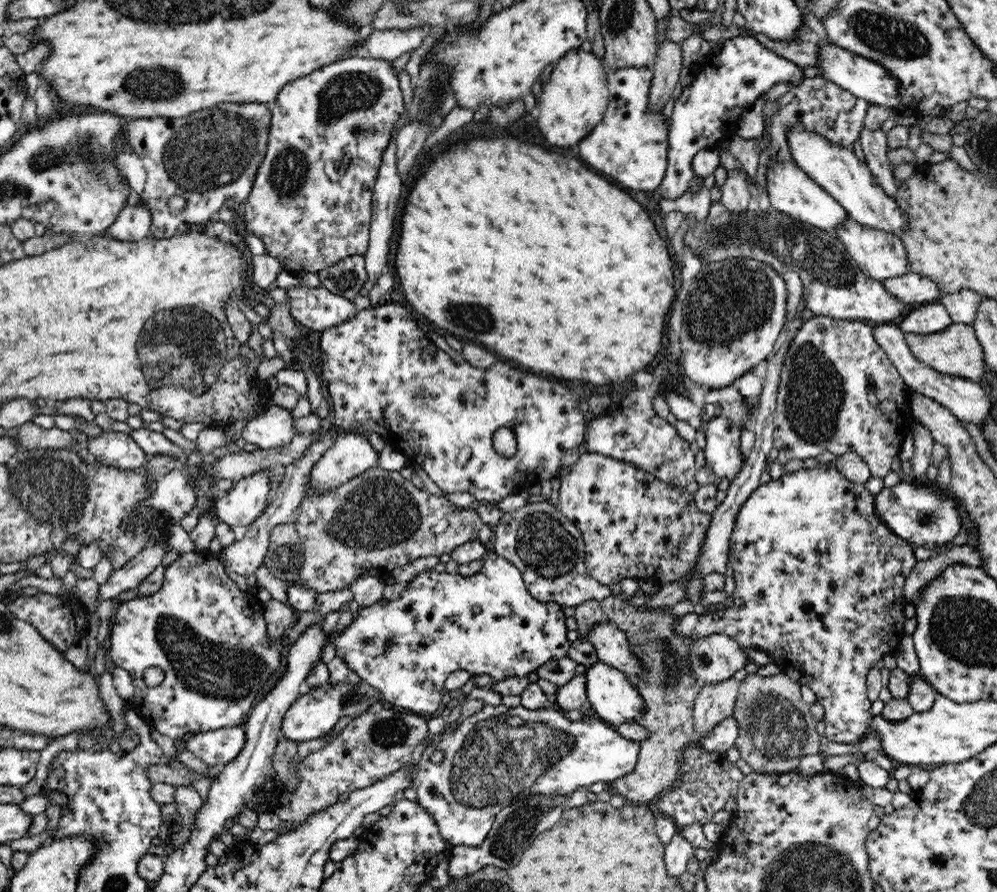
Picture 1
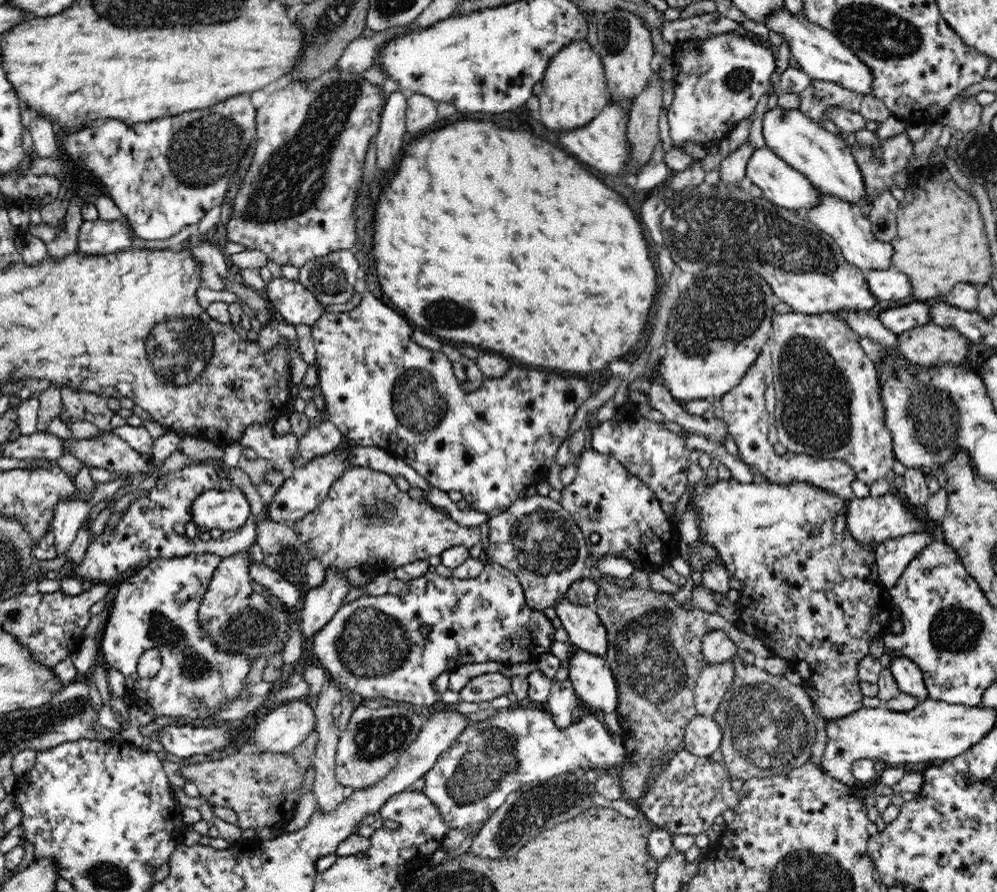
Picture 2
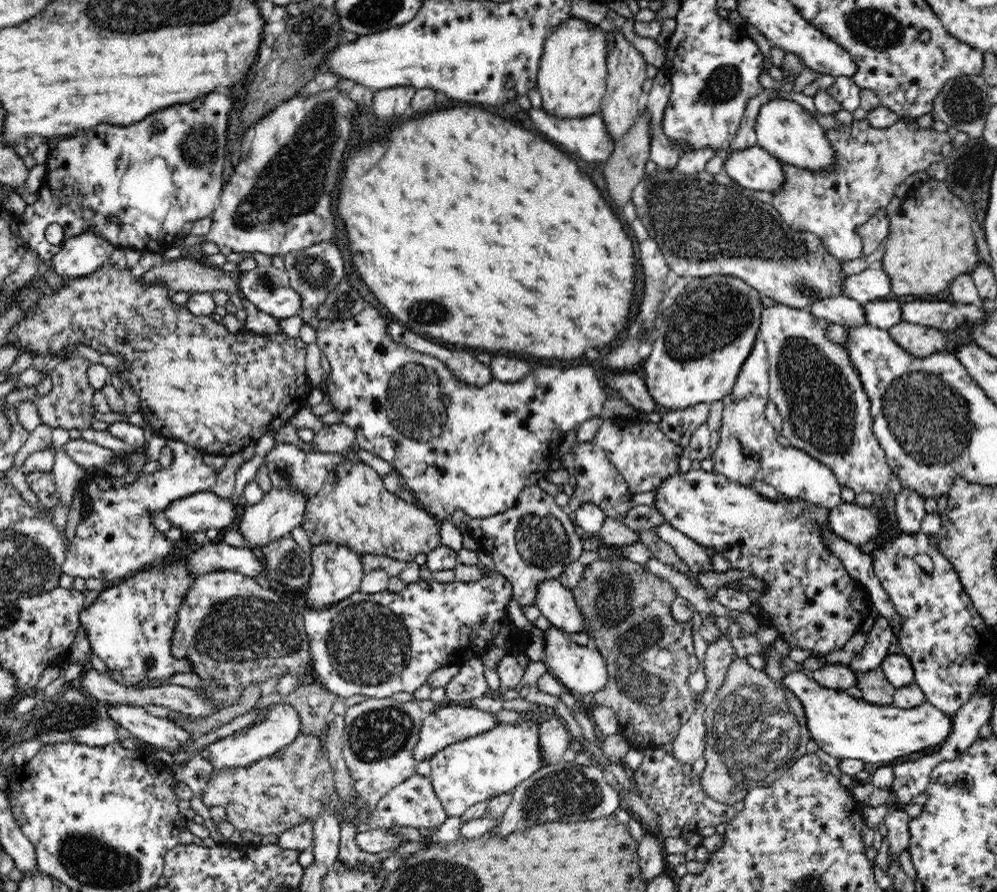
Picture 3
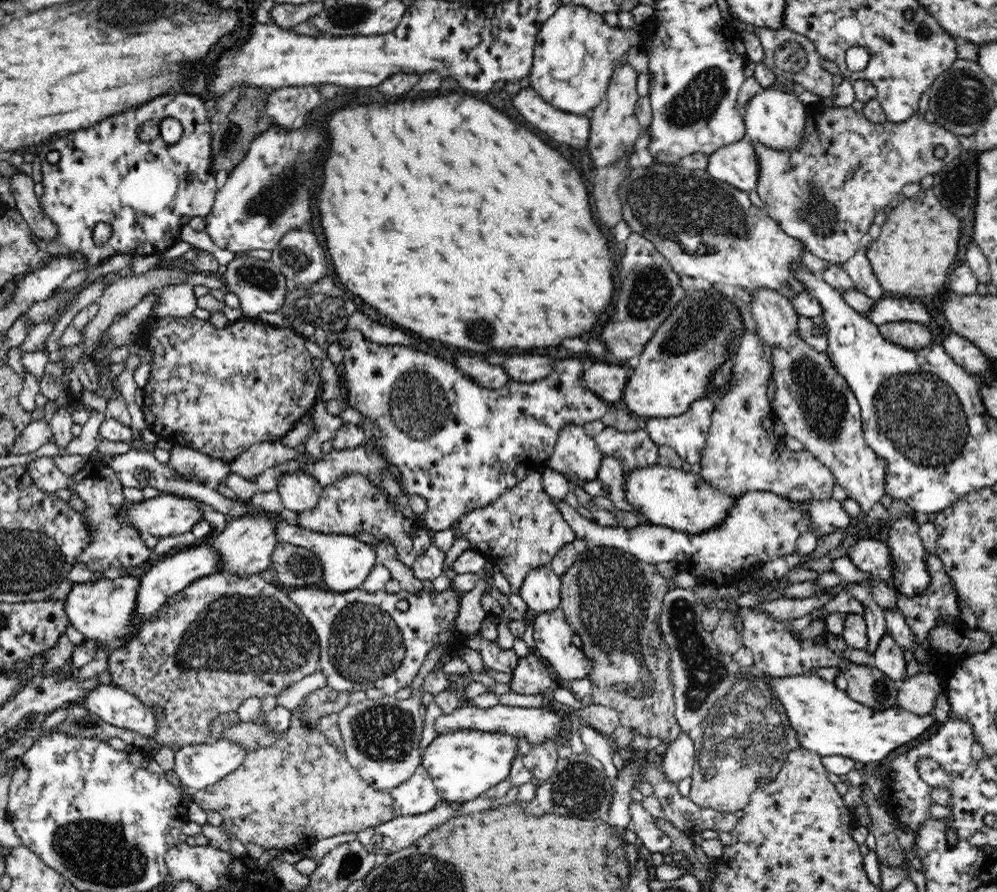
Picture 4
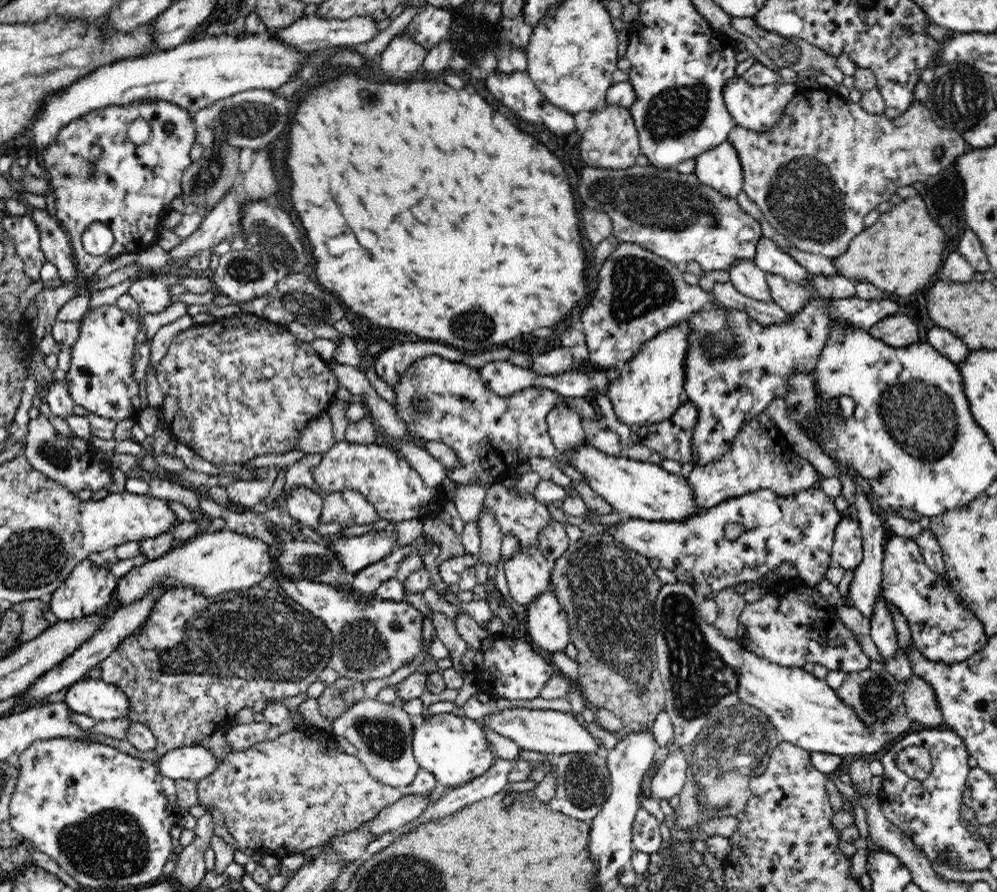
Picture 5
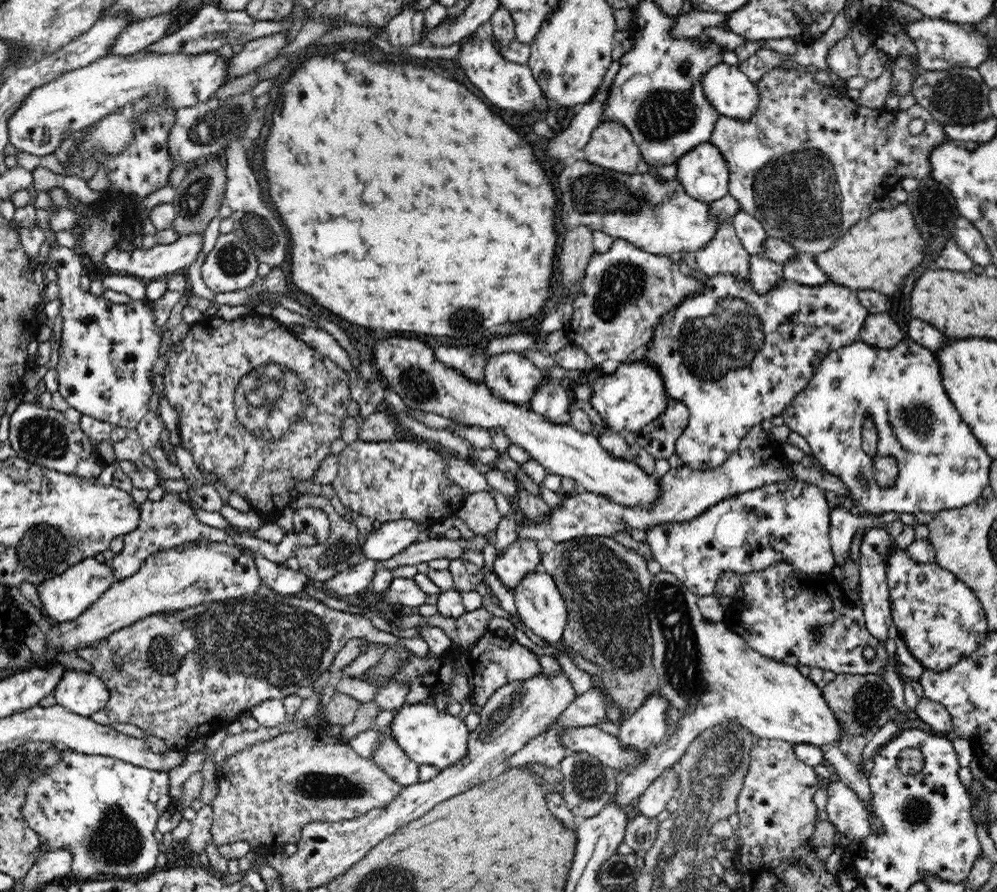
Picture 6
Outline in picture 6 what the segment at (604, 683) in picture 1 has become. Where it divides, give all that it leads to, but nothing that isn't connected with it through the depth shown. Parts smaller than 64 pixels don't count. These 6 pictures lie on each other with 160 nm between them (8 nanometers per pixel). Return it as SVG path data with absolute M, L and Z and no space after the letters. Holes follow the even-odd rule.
M539 567L534 572L528 572L526 576L522 576L518 586L511 590L521 622L544 641L560 641L566 626L568 609L552 575Z

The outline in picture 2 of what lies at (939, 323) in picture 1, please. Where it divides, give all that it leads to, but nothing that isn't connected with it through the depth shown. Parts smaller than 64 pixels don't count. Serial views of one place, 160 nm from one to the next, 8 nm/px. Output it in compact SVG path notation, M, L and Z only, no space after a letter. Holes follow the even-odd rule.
M922 301L886 308L879 312L877 318L885 328L888 328L896 336L916 326L931 323L928 305Z

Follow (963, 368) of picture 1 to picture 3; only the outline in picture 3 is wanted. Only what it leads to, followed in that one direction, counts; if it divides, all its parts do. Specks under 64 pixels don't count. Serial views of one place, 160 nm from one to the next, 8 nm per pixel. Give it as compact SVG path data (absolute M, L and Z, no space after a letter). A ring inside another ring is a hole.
M901 321L892 326L892 329L888 329L887 332L894 341L904 347L904 350L918 358L928 356L932 352L946 350L947 336L936 328Z

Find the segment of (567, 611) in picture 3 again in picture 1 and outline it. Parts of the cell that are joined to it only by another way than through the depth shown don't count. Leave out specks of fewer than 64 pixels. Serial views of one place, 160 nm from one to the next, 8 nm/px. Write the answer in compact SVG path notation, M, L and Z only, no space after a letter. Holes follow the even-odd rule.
M608 620L598 621L592 624L592 628L586 632L584 637L594 645L600 662L621 670L627 676L640 674L638 657L630 653L626 633L620 631L614 623Z

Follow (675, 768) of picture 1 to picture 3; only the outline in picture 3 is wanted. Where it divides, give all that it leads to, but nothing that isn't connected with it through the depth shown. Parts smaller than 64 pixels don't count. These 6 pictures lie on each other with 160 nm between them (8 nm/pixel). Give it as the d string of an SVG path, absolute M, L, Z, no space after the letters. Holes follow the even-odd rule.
M614 556L612 560L598 558L586 564L578 586L571 590L576 607L584 617L584 630L590 638L590 645L606 661L608 680L604 688L594 694L596 704L607 706L616 713L620 731L631 747L641 750L668 748L680 727L694 712L692 696L696 693L690 691L686 678L700 668L692 642L692 623L678 623L670 615L676 591L666 578L652 573L645 564L632 562L624 556Z

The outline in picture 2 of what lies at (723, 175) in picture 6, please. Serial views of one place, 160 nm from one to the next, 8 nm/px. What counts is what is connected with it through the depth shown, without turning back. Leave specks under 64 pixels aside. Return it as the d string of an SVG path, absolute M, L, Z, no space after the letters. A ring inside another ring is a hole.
M766 146L753 150L752 156L746 164L744 184L747 186L756 185L764 192L764 198L791 211L800 210L800 208L812 208L812 206L818 204L818 195L816 195L813 184Z

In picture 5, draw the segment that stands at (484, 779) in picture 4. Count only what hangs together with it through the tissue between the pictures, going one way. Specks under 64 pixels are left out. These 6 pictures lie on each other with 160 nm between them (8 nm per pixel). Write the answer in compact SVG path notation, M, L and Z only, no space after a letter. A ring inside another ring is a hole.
M422 711L420 715L420 725L412 724L413 756L421 768L436 777L438 785L456 788L479 778L490 769L496 757L489 750L480 722L454 713L429 715Z

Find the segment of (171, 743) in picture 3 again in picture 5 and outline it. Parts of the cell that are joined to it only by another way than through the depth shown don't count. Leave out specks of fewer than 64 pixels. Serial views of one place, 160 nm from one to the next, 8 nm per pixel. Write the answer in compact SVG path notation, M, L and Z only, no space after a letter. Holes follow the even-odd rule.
M83 677L66 688L64 702L73 713L86 714L96 720L114 720L114 718L126 718L128 716L128 697L112 683L102 679Z

